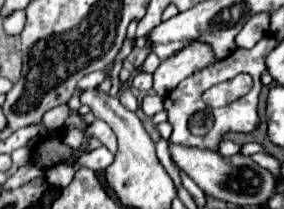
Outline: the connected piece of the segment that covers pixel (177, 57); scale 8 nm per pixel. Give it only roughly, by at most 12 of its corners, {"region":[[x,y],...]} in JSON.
{"region":[[202,42],[170,56],[154,72],[154,90],[168,96],[184,78],[214,62]]}

